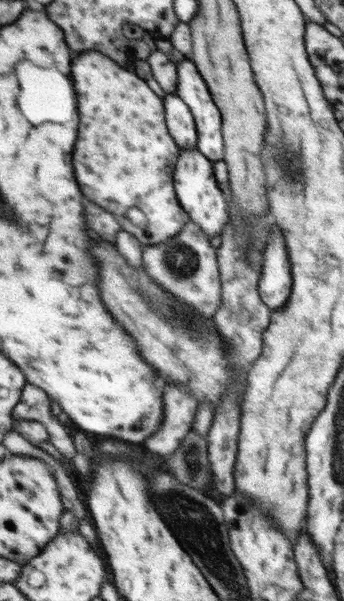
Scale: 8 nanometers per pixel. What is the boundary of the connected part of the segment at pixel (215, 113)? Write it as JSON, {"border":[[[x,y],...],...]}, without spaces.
{"border":[[[187,56],[176,63],[178,75],[176,92],[179,97],[190,107],[194,115],[194,122],[198,130],[198,147],[207,159],[213,162],[224,159],[224,139],[222,138],[222,115],[219,108],[215,105],[214,98],[210,95],[210,89],[207,87],[206,80],[198,71],[197,65]]]}

